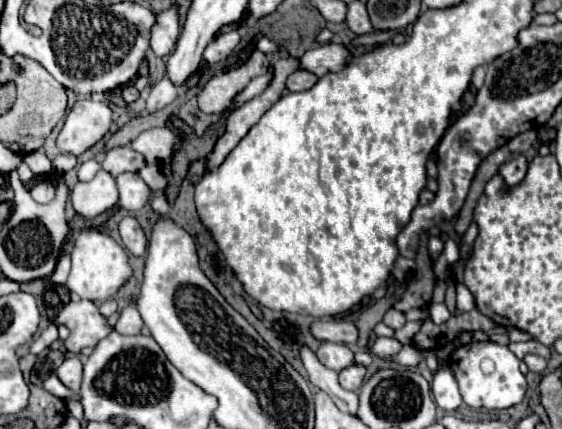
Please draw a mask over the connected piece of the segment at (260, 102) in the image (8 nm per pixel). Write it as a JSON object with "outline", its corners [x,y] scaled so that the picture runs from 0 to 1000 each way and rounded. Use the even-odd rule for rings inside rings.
{"outline":[[[511,135],[511,140],[496,140],[489,149],[489,168],[486,168],[486,186],[482,196],[472,205],[472,214],[464,214],[457,228],[443,233],[436,247],[411,256],[404,270],[404,303],[400,312],[386,326],[379,359],[372,364],[368,387],[390,387],[407,354],[429,331],[429,322],[447,303],[447,294],[454,294],[461,284],[461,275],[500,228],[500,214],[507,205],[507,186],[511,177],[528,159],[528,140],[525,135]]]}

